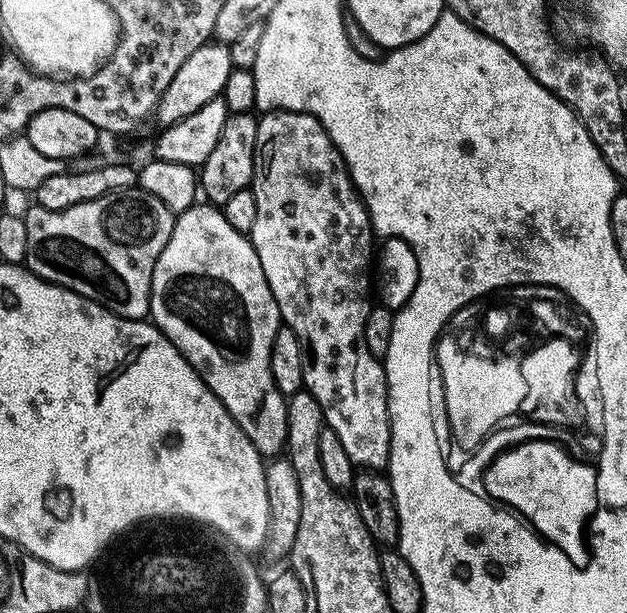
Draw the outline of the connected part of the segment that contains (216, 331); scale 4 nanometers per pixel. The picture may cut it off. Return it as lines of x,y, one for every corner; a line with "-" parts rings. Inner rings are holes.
197,202
176,216
176,225
170,234
170,242
166,242
166,246
162,250
162,254
158,254
158,262
154,266
152,293
150,294
150,320
164,333
164,337
194,365
197,374
208,383
210,390
222,402
222,406
226,406
226,410
234,418
234,422
238,422
242,434
246,434
246,438
250,438
254,450
258,450
261,457
264,458
279,457
285,451
288,443
288,427
286,426
288,401
274,382
274,374
270,370
270,354
274,346
276,332
282,327
280,311
274,302
274,294
270,294
266,274
262,274
262,262
258,262
258,254
254,250
251,239
245,233
234,230
234,226
230,226
230,222
226,222
224,213
219,207
207,202

